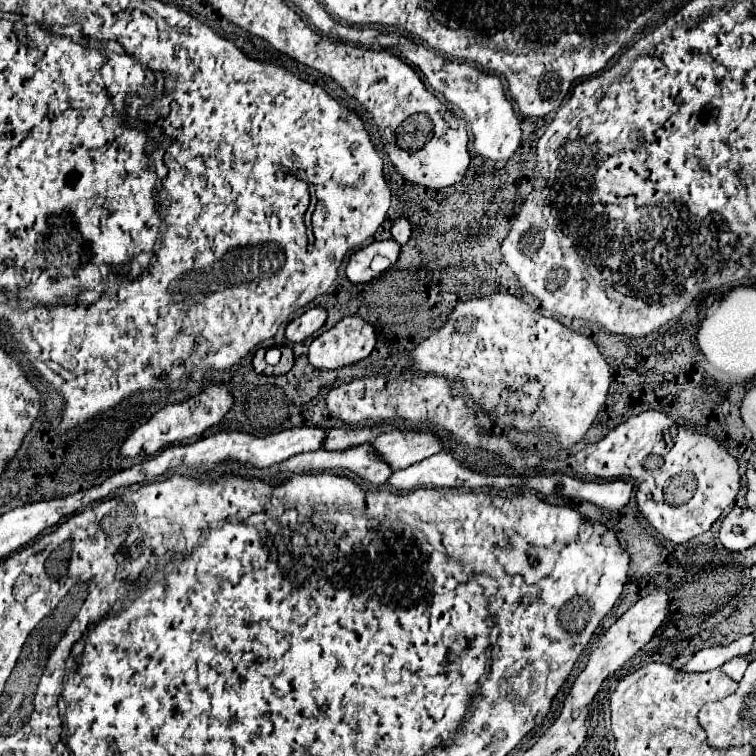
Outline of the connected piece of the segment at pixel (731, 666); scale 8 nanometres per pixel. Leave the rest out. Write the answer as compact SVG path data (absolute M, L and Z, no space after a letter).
M734 657L734 659L730 659L730 661L726 661L722 665L722 671L726 675L730 675L734 681L740 681L742 675L744 675L744 671L746 671L746 667L748 667L748 663L750 661L746 657Z

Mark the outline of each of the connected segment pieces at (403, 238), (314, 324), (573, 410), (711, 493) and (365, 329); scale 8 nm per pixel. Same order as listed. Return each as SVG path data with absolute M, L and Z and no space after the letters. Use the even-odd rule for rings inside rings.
M398 217L398 219L392 223L392 227L390 227L392 239L394 239L394 241L398 241L400 245L408 243L408 239L410 239L410 229L412 229L410 221L408 221L406 217Z
M322 307L308 309L294 321L286 325L286 337L288 341L304 341L306 337L314 335L322 325L326 323L326 311Z
M504 293L458 303L448 323L412 349L410 357L414 373L436 373L460 381L470 397L490 411L494 425L516 427L520 431L542 429L538 433L554 437L562 447L572 447L584 437L604 407L610 385L610 367L590 337L572 331L552 317L540 315L522 299ZM529 379L542 383L537 411L537 419L542 423L526 413L512 411L524 399L526 393L520 390ZM506 388L518 391L510 393L508 401ZM544 399L546 404L542 404Z
M644 411L614 427L602 441L572 455L576 473L638 483L638 507L664 537L684 543L706 533L740 491L738 461L706 433L690 431L660 411Z
M344 317L330 331L316 337L308 359L316 369L340 369L366 359L376 345L376 331L360 317Z

